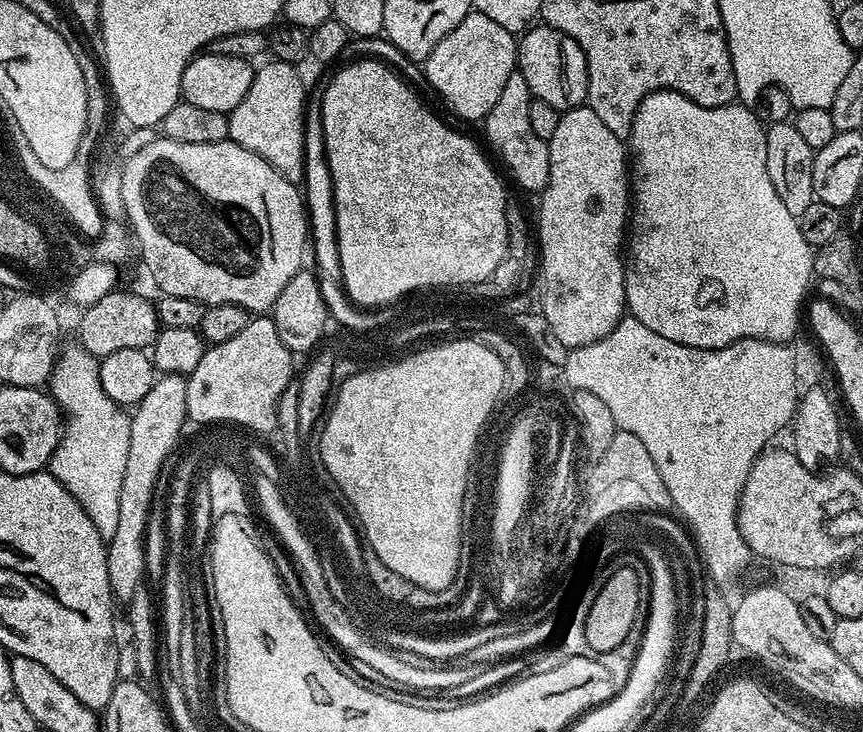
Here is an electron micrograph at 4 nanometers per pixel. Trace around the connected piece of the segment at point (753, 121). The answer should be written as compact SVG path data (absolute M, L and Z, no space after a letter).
M662 90L651 92L634 114L630 137L630 235L626 240L624 303L631 319L682 346L721 348L739 340L769 340L783 344L791 341L796 327L802 324L804 295L808 292L808 283L814 280L814 250L806 238L802 238L799 219L786 210L782 198L778 198L778 190L774 190L774 182L770 182L770 170L766 170L766 128L763 123L760 125L752 111L743 102L717 108L698 106L698 102L690 102L690 98L682 94Z

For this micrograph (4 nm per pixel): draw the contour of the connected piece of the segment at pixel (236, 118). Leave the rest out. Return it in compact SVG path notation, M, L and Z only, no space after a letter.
M269 59L269 64L257 67L252 74L250 90L246 98L228 113L228 139L238 146L258 154L278 174L282 174L294 185L304 179L304 106L306 87L300 77L301 69L284 60Z

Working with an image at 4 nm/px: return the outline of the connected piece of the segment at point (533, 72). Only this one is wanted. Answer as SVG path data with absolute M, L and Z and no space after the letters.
M543 22L529 27L519 37L516 63L522 78L526 78L526 86L533 97L554 106L561 114L569 112L572 108L579 108L587 101L586 58L578 42L562 34L562 30L551 28L549 24Z

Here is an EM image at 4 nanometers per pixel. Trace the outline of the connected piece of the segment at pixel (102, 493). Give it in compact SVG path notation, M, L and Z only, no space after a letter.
M79 346L64 348L59 353L50 377L50 395L60 405L66 421L64 435L50 461L51 474L61 480L75 500L84 507L86 514L90 514L98 534L105 538L112 536L114 530L118 530L118 498L122 494L122 474L126 474L126 453L130 451L132 422L129 413L121 405L106 398L106 390L102 390L100 360Z

